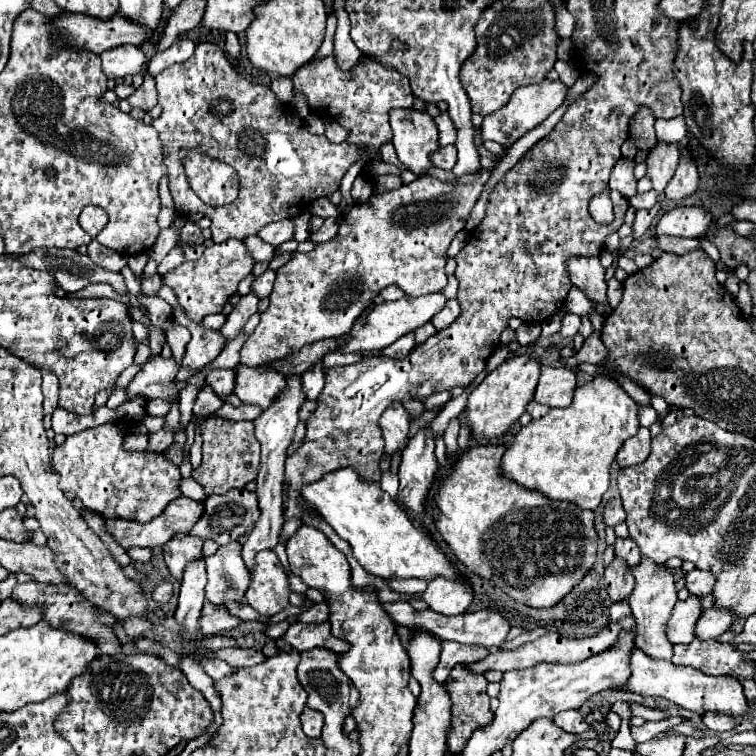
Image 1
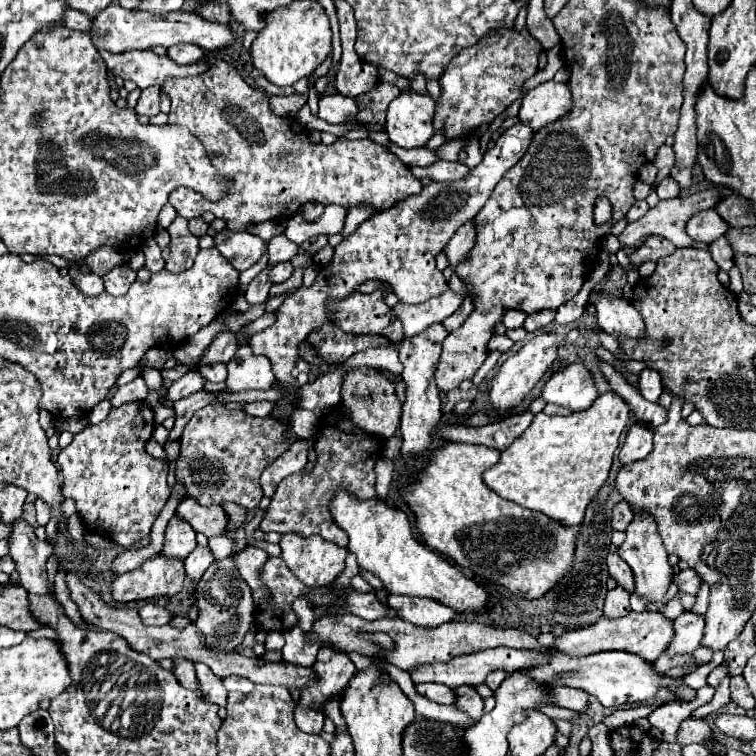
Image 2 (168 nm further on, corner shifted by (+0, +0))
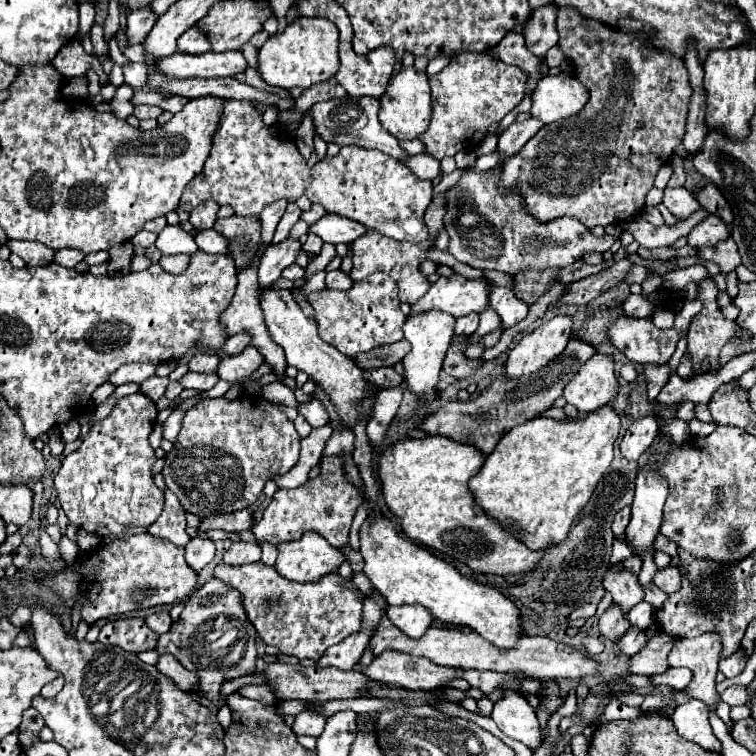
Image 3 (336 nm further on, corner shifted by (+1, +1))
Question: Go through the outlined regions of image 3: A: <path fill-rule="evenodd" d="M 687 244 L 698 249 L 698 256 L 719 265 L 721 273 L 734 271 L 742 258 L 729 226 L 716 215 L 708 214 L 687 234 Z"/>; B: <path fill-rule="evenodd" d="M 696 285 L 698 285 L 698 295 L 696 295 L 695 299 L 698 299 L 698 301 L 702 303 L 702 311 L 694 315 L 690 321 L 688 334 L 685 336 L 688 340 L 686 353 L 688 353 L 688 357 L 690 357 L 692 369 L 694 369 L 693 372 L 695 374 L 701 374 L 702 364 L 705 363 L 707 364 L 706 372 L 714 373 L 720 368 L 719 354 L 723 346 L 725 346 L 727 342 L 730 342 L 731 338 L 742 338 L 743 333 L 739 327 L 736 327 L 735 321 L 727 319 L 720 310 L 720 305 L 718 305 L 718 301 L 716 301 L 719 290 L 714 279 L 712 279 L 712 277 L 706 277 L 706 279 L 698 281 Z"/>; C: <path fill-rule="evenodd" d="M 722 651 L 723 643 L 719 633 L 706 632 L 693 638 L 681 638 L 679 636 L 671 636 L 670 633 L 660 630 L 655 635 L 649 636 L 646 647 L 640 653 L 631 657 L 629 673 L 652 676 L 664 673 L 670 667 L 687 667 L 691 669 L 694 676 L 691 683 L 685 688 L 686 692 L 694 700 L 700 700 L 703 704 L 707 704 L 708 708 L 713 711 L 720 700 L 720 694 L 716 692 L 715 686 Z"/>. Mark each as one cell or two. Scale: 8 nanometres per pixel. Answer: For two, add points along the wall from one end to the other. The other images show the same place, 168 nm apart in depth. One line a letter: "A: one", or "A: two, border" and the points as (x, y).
A: two, border (730, 235), (715, 244), (702, 246), (698, 249)
B: one
C: two, border (681, 639), (670, 649), (667, 656), (667, 662), (670, 666)

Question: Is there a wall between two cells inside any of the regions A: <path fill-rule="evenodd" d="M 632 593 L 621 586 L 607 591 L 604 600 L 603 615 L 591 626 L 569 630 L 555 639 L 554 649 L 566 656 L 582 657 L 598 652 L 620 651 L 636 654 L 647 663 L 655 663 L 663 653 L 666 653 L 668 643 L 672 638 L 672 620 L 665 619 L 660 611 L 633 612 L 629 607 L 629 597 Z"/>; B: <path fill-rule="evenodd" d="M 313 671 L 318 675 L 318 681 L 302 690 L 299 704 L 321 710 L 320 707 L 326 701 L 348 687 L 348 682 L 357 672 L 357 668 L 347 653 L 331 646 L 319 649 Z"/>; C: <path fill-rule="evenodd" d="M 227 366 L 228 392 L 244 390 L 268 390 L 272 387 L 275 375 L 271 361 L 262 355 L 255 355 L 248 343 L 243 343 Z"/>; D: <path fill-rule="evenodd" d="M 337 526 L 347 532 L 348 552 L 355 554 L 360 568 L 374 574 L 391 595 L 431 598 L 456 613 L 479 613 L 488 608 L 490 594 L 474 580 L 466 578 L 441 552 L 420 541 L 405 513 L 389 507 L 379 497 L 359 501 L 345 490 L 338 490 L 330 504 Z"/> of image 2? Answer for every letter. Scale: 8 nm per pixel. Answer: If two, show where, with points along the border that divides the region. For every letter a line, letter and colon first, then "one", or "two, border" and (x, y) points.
A: two, border (631, 611), (620, 617), (602, 617)
B: one
C: one
D: one

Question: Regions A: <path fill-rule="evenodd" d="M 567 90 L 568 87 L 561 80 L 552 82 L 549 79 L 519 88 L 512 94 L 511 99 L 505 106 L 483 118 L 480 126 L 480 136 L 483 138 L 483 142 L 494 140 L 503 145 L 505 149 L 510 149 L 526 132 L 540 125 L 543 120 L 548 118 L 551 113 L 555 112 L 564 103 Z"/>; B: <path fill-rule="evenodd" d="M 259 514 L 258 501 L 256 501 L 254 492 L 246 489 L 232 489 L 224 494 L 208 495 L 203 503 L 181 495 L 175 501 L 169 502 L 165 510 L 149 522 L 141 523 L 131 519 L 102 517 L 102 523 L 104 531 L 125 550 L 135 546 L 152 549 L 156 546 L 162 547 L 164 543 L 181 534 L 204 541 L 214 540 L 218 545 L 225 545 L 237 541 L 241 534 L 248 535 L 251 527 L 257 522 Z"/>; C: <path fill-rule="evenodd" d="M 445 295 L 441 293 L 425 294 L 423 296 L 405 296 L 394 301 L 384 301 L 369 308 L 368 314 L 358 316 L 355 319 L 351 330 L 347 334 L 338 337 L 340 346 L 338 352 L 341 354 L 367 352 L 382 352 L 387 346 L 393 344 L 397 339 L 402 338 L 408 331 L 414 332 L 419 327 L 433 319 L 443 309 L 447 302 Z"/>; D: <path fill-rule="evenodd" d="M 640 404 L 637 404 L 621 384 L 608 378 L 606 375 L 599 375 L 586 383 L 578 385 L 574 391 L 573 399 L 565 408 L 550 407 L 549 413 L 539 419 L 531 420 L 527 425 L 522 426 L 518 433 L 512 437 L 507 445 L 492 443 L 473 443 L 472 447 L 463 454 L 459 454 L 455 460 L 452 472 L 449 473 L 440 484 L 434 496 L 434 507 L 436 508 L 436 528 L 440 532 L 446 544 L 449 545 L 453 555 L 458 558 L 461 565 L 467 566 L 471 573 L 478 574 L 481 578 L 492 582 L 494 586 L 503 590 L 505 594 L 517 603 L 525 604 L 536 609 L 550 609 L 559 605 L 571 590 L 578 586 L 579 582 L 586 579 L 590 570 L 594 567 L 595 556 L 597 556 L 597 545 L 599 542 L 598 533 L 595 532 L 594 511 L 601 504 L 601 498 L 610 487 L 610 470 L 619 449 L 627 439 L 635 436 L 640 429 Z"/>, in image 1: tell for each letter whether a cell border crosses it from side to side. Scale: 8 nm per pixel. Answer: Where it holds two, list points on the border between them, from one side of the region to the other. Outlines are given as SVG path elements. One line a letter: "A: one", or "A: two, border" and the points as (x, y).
A: one
B: two, border (203, 503), (202, 512), (188, 531), (189, 534)
C: one
D: two, border (507, 445), (500, 463), (500, 469), (506, 476), (552, 499), (572, 501), (593, 511)

